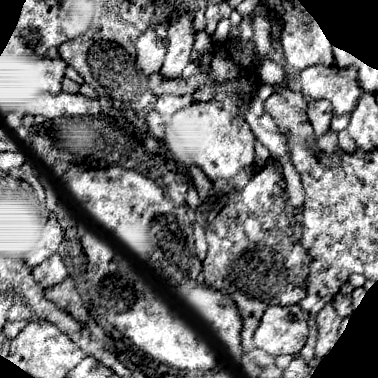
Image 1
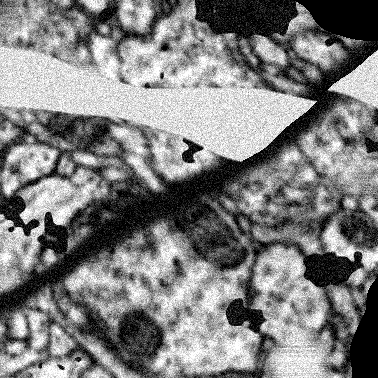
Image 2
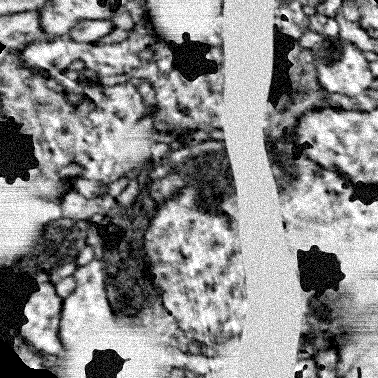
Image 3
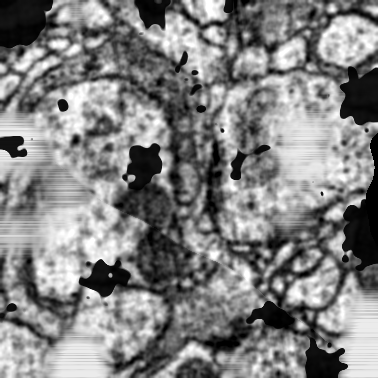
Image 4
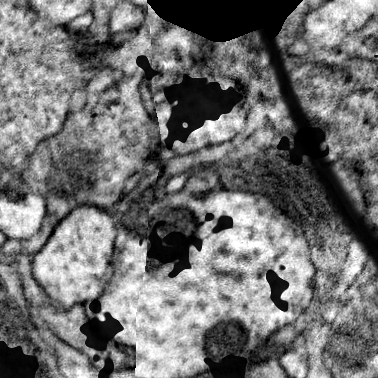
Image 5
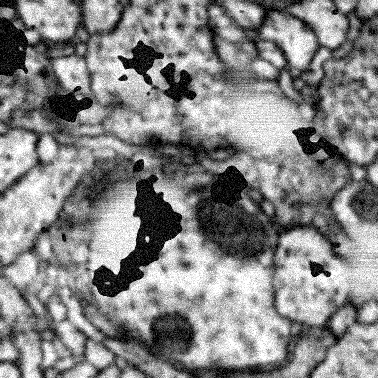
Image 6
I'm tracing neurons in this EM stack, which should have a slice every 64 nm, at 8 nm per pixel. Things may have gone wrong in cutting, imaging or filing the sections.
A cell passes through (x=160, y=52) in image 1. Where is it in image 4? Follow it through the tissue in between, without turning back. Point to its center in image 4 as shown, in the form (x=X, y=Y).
(x=293, y=55)

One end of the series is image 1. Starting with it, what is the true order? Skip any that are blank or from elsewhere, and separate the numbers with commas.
1, 5, 3, 2, 6, 4

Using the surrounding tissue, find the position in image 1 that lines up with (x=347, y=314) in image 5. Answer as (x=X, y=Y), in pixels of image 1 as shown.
(x=38, y=198)

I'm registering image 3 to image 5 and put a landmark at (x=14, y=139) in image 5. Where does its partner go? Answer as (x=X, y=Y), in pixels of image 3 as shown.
(x=293, y=21)

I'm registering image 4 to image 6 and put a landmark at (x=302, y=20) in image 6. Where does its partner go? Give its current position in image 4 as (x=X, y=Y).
(x=341, y=290)

